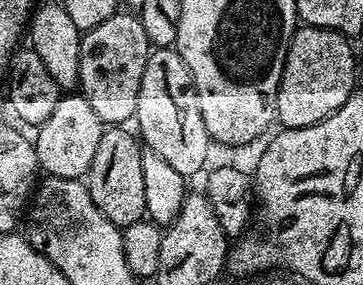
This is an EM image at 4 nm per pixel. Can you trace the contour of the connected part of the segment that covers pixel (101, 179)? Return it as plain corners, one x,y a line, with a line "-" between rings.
113,125
102,130
95,158
91,160
87,186
91,201
116,227
127,228
132,223
140,223
146,218
145,198
143,197
143,147
132,130
121,125

